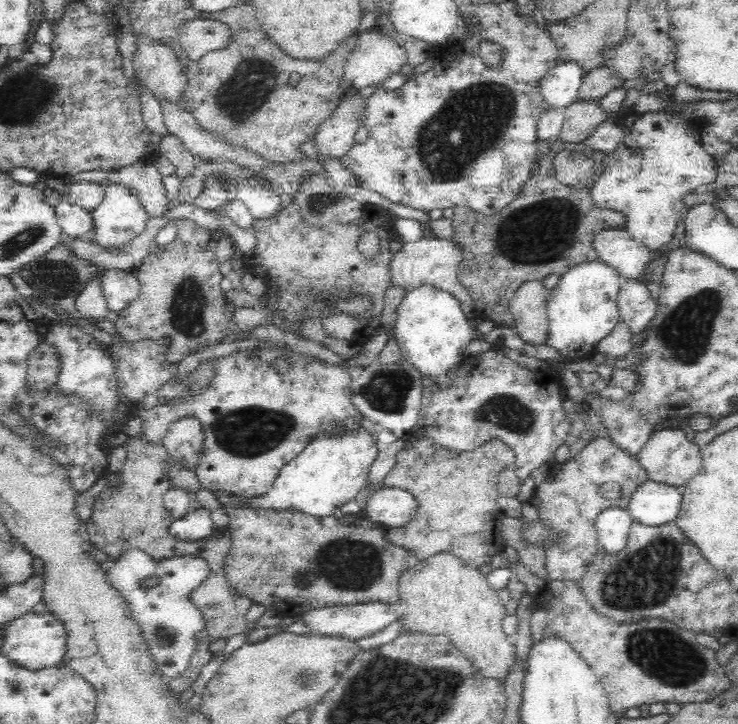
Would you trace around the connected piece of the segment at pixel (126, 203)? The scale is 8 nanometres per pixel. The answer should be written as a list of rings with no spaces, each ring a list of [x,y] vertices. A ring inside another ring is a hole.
[[[122,183],[105,187],[105,200],[91,213],[98,225],[94,242],[102,246],[124,244],[134,238],[148,220],[136,190]]]

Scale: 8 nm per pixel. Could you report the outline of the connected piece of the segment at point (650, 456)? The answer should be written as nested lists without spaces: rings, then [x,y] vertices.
[[[678,429],[654,433],[636,457],[648,480],[672,485],[681,490],[698,474],[701,467],[699,446],[691,439],[688,431]]]

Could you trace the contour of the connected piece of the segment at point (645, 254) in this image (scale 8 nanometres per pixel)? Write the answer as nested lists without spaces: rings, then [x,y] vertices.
[[[624,228],[604,229],[593,238],[594,256],[616,269],[624,278],[642,279],[647,264],[655,255],[636,242]]]

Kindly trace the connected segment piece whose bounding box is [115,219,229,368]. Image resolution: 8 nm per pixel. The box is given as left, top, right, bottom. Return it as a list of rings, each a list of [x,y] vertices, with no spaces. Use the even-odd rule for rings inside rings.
[[[177,219],[176,223],[178,223],[178,240],[172,244],[172,248],[166,254],[151,252],[144,258],[144,264],[134,273],[140,286],[138,297],[128,304],[124,312],[120,312],[115,323],[118,334],[126,339],[160,337],[169,339],[167,363],[173,368],[178,366],[184,358],[200,350],[222,344],[224,338],[229,335],[227,302],[225,292],[220,287],[223,275],[214,253],[216,243],[222,235],[219,232],[202,230],[194,221],[183,222],[183,219]]]

